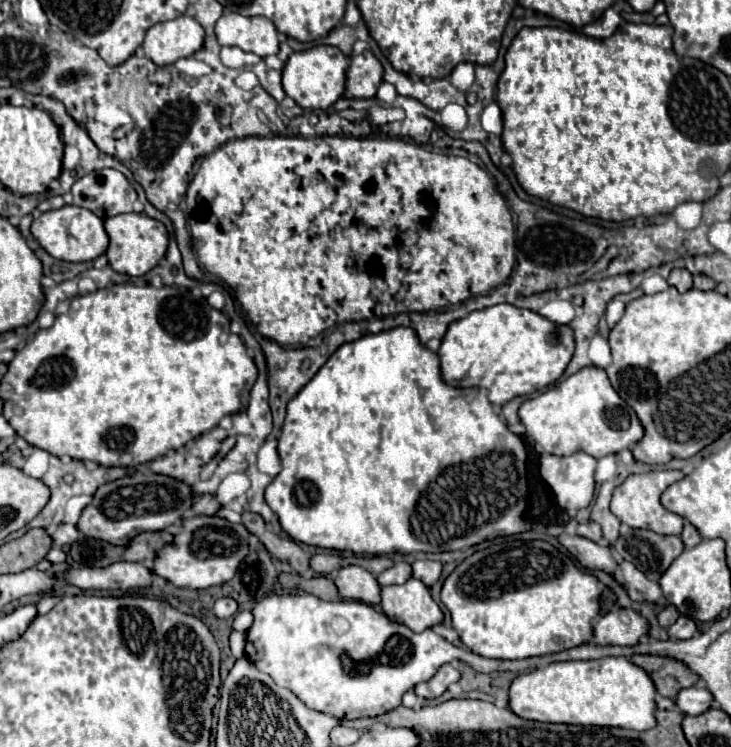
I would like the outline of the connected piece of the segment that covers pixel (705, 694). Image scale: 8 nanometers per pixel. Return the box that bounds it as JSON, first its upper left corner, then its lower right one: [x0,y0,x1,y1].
[674,687,712,715]

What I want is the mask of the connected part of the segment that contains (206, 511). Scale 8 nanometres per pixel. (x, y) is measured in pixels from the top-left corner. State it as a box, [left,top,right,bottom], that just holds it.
[192,495,218,515]

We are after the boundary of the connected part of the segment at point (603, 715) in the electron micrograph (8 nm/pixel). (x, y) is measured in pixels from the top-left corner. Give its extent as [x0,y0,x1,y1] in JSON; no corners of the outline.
[508,657,656,731]

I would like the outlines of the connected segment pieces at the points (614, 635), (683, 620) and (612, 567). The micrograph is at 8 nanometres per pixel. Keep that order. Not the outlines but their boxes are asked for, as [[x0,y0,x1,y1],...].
[[594,607,648,647],[668,615,696,639],[558,535,618,575]]

